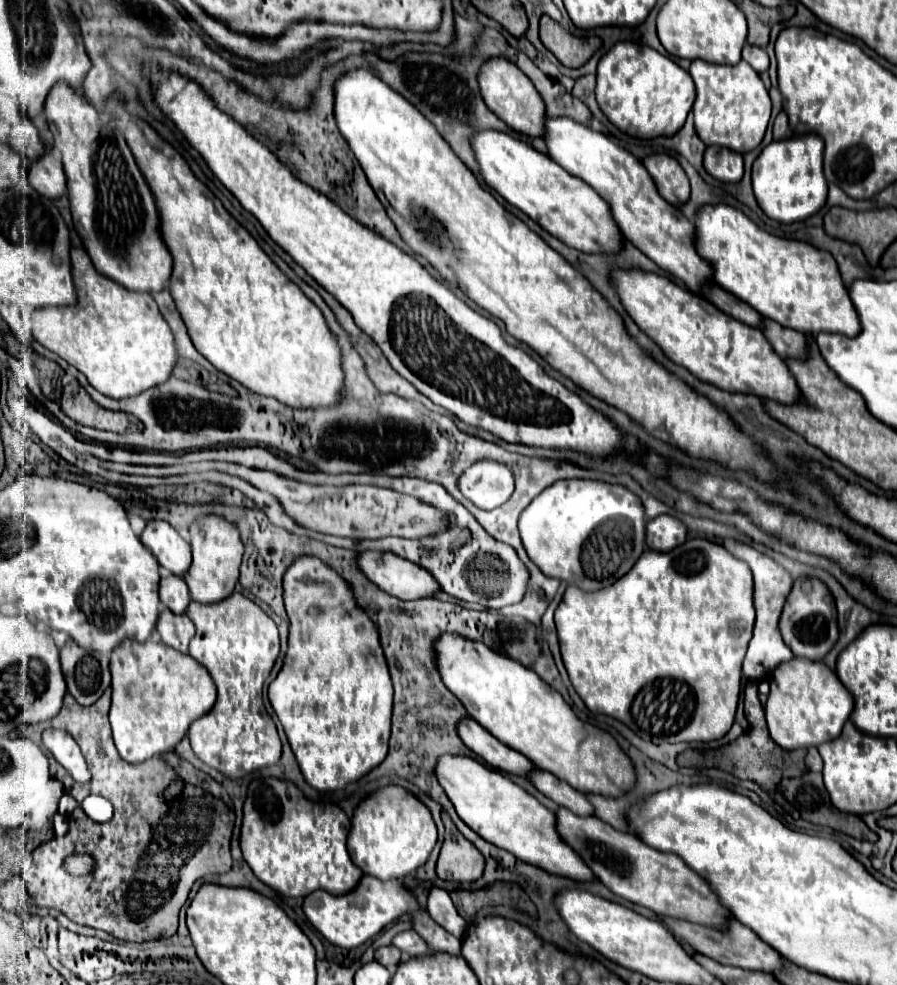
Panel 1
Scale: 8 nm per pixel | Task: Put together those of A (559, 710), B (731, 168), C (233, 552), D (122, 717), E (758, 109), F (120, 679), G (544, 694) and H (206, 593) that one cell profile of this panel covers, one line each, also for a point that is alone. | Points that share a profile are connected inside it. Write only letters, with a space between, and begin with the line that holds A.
A G
B
C H
D F
E

